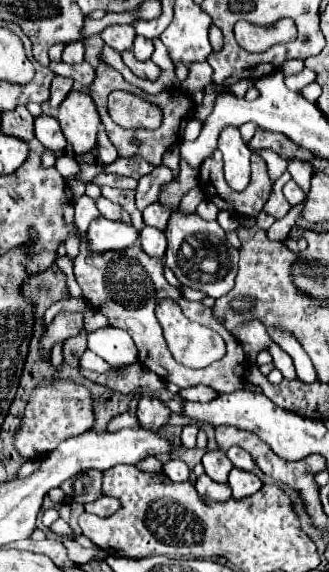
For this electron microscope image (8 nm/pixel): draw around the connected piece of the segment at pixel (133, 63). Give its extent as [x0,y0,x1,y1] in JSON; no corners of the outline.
[123,50,161,80]

